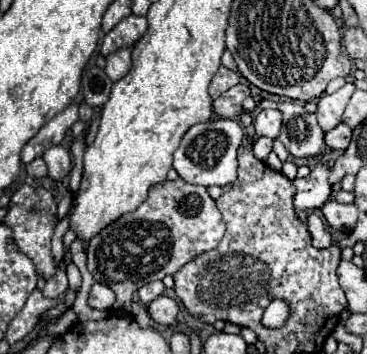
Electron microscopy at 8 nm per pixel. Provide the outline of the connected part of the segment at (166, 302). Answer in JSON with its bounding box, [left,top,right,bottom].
[148,295,178,327]

